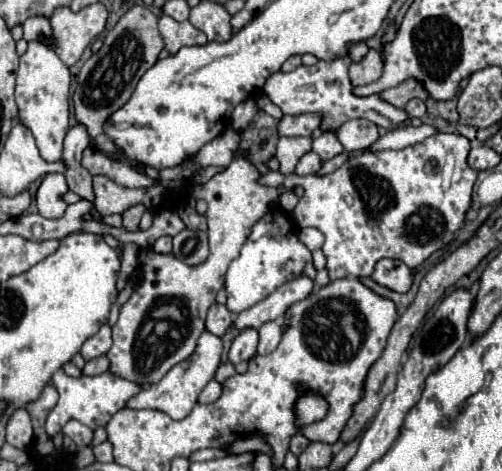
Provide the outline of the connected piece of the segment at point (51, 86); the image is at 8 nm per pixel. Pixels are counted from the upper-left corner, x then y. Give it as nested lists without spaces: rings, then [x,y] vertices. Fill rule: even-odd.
[[[30,41],[28,51],[20,57],[20,71],[16,81],[16,105],[18,119],[28,127],[36,139],[38,151],[44,161],[62,159],[62,141],[68,131],[68,93],[70,93],[70,69],[60,61],[60,57],[46,47],[42,41]]]

